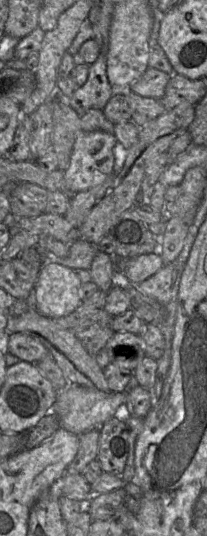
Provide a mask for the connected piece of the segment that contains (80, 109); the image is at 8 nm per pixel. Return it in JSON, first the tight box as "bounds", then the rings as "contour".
{"bounds":[69,53,114,117],"contour":[[[100,53],[97,60],[90,64],[89,76],[69,99],[69,104],[82,117],[89,109],[103,110],[112,95],[114,87],[107,75],[107,53]]]}

